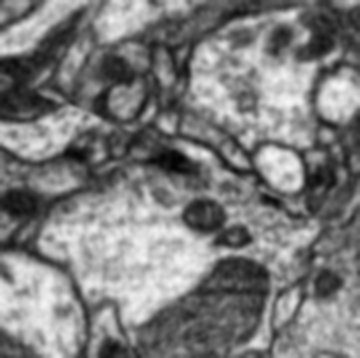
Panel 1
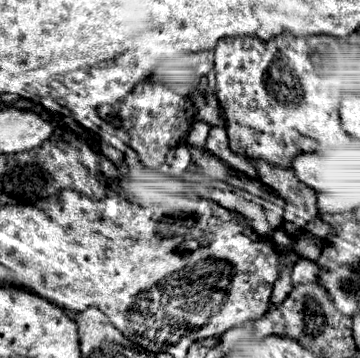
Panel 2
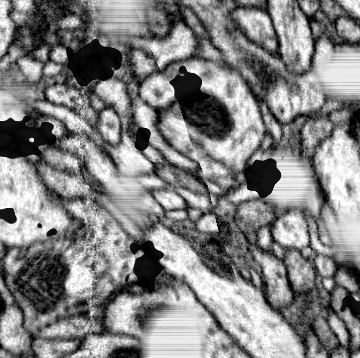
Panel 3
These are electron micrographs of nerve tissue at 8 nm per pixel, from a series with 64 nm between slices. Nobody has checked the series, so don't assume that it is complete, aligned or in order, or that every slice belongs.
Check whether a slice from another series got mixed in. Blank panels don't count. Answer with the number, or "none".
3

